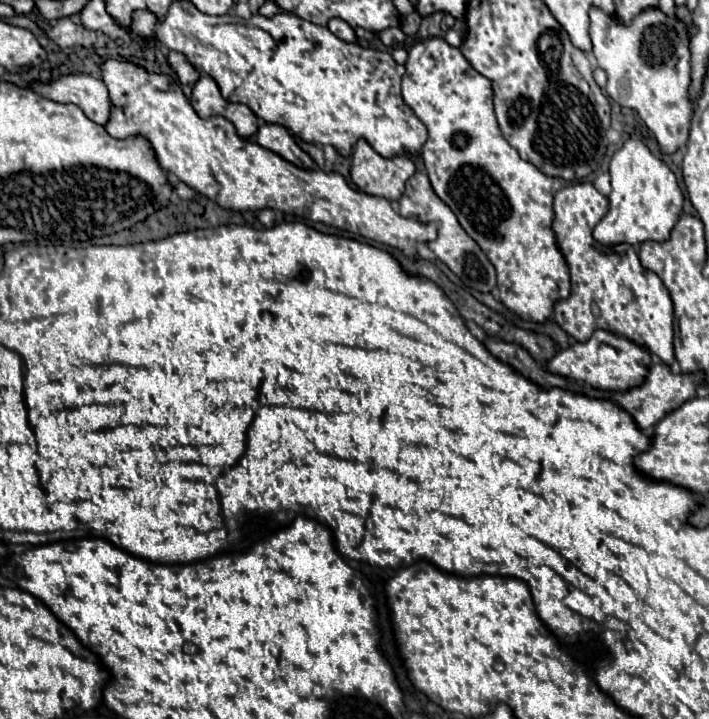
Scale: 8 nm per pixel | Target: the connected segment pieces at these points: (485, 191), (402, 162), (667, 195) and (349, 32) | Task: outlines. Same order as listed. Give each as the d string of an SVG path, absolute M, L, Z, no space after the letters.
M443 37L420 41L409 50L405 68L407 72L403 74L401 84L403 100L429 132L429 138L421 148L421 158L435 194L455 212L463 230L481 246L481 250L493 262L497 270L501 302L523 320L549 320L555 302L567 298L571 290L569 268L551 228L555 218L551 190L553 178L543 174L531 162L521 160L515 148L511 148L509 142L503 138L493 110L491 80L479 74L465 60L459 48L449 46Z
M357 140L353 148L353 182L367 194L397 200L403 194L403 184L415 174L415 164L409 156L399 154L393 158L379 156L367 140Z
M625 140L625 144L613 154L609 162L611 174L611 200L609 212L601 218L601 222L593 230L593 238L605 246L613 246L619 242L641 244L643 240L663 242L671 234L673 226L679 220L683 194L679 190L677 178L669 166L657 156L641 140Z
M331 18L329 22L327 22L327 28L335 34L335 36L339 36L341 40L357 40L355 38L355 32L353 32L353 28L345 22L345 20L339 20L339 18Z

